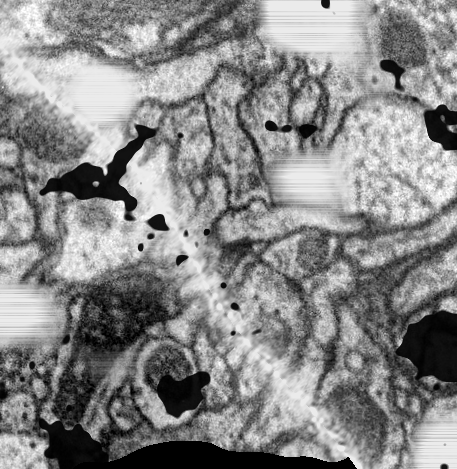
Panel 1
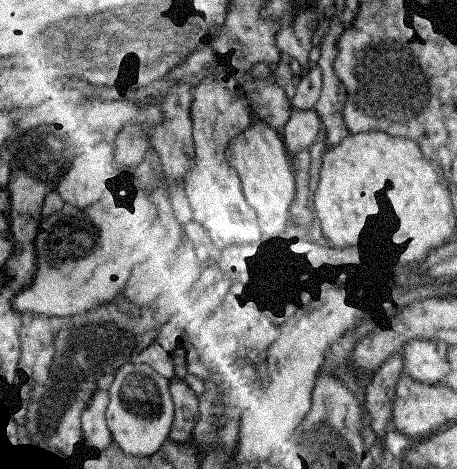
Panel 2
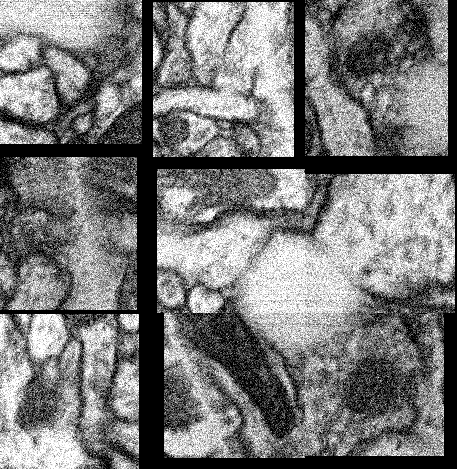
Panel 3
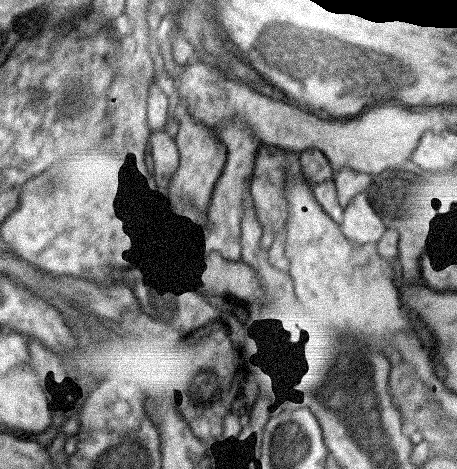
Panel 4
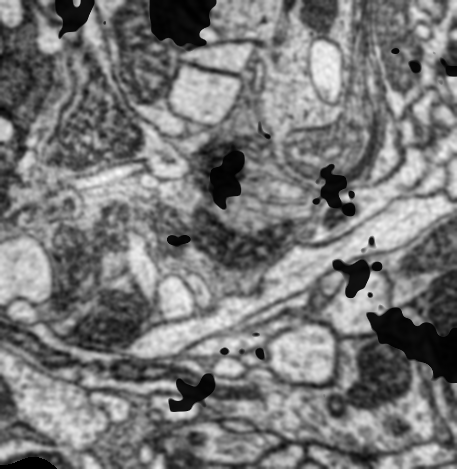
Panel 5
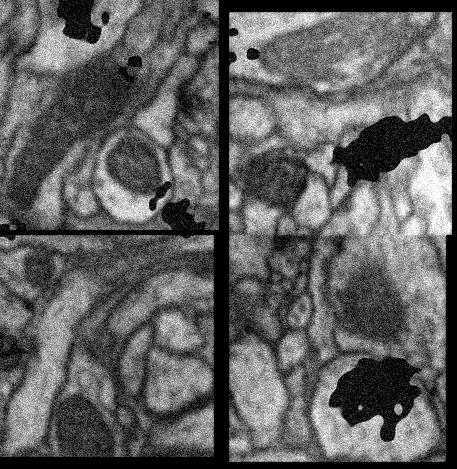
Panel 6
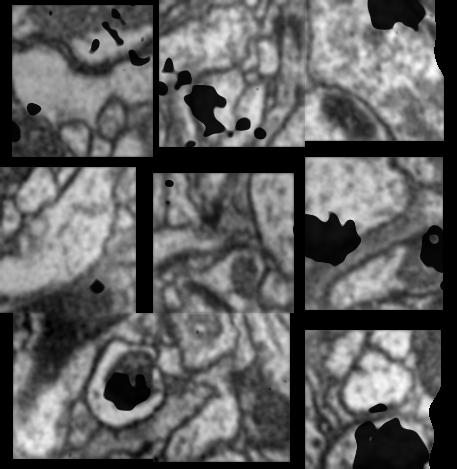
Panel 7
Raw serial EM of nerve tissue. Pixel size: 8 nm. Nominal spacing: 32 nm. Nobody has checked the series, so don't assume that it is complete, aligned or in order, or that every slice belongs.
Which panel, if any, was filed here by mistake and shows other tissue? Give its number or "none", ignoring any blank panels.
5

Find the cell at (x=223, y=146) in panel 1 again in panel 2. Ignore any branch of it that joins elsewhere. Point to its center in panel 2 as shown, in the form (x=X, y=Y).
(x=212, y=188)

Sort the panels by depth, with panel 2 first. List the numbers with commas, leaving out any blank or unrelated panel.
2, 6, 3, 1, 4, 7

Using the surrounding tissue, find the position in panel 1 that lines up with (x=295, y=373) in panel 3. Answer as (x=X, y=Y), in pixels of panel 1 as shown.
(x=47, y=366)

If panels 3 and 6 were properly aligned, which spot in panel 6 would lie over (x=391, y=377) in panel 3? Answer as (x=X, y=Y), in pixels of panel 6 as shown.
(x=356, y=299)

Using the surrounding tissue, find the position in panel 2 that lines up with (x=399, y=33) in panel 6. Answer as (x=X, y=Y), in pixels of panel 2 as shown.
(x=188, y=34)

